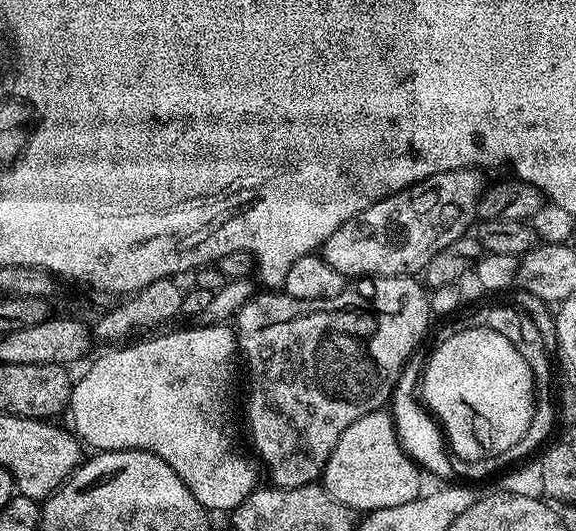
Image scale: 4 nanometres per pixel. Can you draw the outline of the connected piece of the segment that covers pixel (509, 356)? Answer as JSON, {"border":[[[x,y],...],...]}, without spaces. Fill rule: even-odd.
{"border":[[[482,327],[457,333],[456,337],[438,343],[435,348],[430,360],[424,363],[420,375],[420,395],[433,415],[446,419],[454,447],[458,447],[466,459],[478,459],[478,455],[494,455],[494,451],[502,451],[502,447],[510,447],[510,443],[514,443],[514,439],[526,431],[526,423],[530,423],[536,410],[534,374],[528,361],[520,357],[516,345],[512,345],[508,337],[500,337],[500,333]]]}

